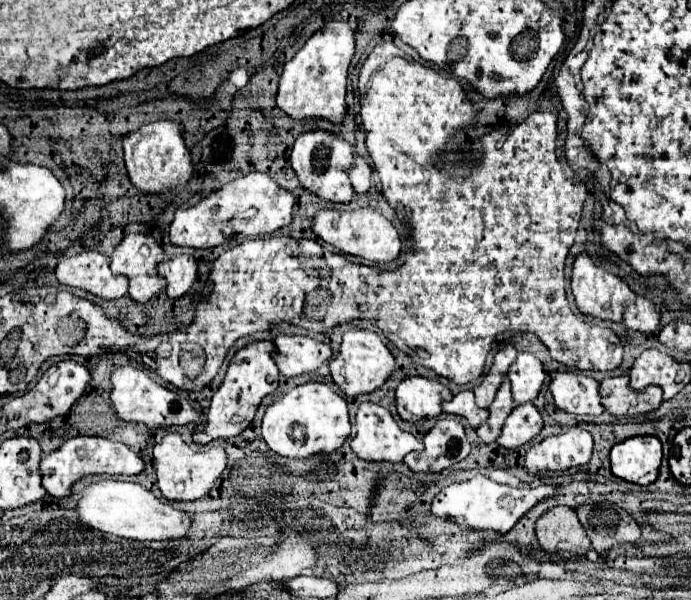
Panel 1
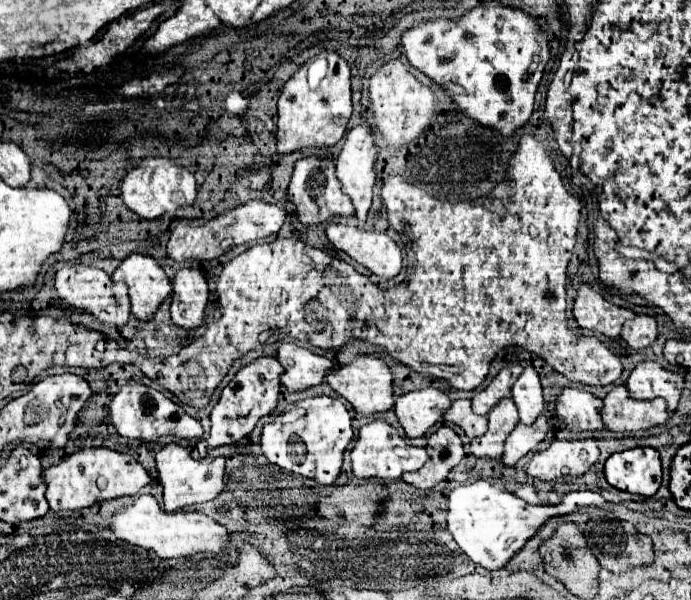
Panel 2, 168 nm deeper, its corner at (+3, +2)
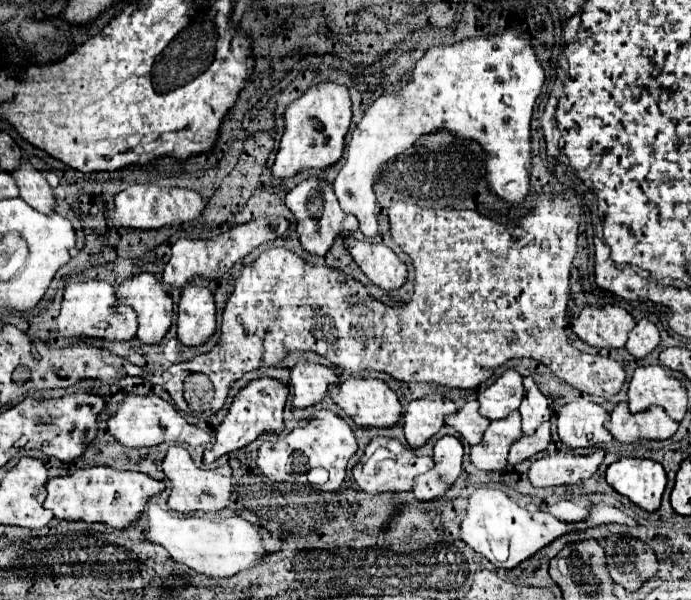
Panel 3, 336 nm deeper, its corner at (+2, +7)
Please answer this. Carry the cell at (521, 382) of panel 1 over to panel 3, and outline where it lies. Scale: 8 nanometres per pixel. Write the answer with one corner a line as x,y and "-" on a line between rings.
527,376
523,384
525,384
525,398
519,408
523,416
523,434
533,434
537,426
541,426
545,420
551,418
551,410
549,410
547,398
539,392
533,378

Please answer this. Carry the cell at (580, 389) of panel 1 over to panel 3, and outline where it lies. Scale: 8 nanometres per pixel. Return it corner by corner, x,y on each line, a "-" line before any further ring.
575,400
571,404
565,404
557,416
559,416
559,438
569,450
597,448
613,442
613,436
609,434
609,430
605,430
605,420
609,420
609,414
599,404
593,404
587,400

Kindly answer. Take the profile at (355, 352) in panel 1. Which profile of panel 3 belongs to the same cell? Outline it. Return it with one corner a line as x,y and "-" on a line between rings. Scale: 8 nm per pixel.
349,378
339,384
331,400
343,408
359,428
391,428
401,418
397,394
381,380

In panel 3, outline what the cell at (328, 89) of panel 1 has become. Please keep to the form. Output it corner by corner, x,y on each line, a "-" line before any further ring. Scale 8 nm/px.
331,82
311,86
309,92
291,102
285,112
285,134
279,144
271,176
277,180
285,180
309,168
325,170
333,166
343,156
345,134
349,126
351,126
351,100
347,86

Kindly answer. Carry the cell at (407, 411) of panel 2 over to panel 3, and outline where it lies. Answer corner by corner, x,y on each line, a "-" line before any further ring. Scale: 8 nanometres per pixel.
427,394
419,400
413,400
407,406
407,414
405,414
405,438
409,442
409,446
421,448
431,436
435,436
439,432
439,428
443,426
443,418
447,414
455,414
457,406
437,394

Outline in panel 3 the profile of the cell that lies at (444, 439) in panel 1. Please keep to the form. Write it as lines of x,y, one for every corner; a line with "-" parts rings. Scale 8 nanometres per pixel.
443,436
441,440
437,440
433,452
435,452
433,454
435,468
425,472
423,476
419,476
415,480
415,488
413,488
415,498
423,500
423,502
443,498
445,492
455,484
455,480
463,472
463,466
461,466
463,446
461,446
459,438

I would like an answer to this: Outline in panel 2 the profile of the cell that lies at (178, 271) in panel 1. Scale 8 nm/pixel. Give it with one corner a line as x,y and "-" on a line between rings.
180,269
174,277
174,291
170,295
172,321
184,329
202,325
204,307
208,301
208,285
200,271

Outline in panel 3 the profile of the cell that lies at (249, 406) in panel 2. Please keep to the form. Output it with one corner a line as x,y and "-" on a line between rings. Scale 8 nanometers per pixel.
259,378
259,380
253,380
247,388
243,388
237,394
237,398
233,400
223,424
219,426
213,448
205,452
203,464
211,464
213,460
217,460
223,454
241,450
241,448
245,448
247,444
251,444
253,440
257,440
263,434
279,434
279,432
283,432
283,428
285,428
285,424
283,424
283,408
285,408
287,394
289,394
287,386
283,386
281,382
277,382
273,378

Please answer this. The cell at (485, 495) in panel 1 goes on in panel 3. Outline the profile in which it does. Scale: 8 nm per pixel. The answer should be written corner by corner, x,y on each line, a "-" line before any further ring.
479,486
469,496
467,518
461,524
461,538
475,552
483,554
497,568
515,568
521,562
529,560
533,554
537,554
541,548
549,546
559,536
569,534
569,532
589,530
589,528
595,528
595,526
601,526
601,524
623,524
623,526
633,528
635,520
629,518
627,514
623,514
619,508
605,506
605,504
595,504
589,510
589,518
585,522
565,524
565,522
559,522
555,516
551,516
547,512
535,512
535,514
527,512
525,508
521,508
517,502
513,502
501,490

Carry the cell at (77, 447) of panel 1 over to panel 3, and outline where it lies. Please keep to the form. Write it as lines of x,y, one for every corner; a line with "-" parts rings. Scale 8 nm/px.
95,466
75,470
67,478
51,478
45,488
47,488
45,508
49,508
59,520
71,520
71,522
83,520
87,524
103,522
111,528
125,530
141,518
149,498
165,490
165,482
153,480
151,476
141,472
119,472
109,466

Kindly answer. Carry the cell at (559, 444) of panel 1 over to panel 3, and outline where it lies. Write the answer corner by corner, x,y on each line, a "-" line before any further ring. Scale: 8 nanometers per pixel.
603,450
589,456
575,456
571,452
555,452
551,456
539,458
529,468
529,480
537,488
553,488
577,484
591,478
603,464

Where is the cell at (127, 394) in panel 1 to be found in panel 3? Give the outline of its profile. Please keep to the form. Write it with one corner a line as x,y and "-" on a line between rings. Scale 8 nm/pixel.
125,396
117,414
109,418
107,432
127,448
151,448
163,442
179,442
189,446
211,444
211,438
205,430
185,422
185,418
159,396

